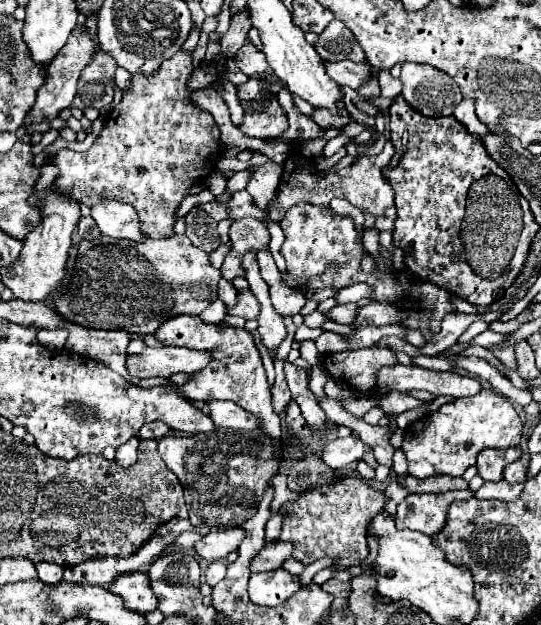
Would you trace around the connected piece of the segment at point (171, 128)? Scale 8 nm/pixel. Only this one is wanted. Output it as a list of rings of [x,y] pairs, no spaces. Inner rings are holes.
[[[176,51],[152,77],[132,75],[132,87],[124,89],[122,101],[106,117],[106,125],[96,143],[84,153],[60,149],[52,157],[52,163],[60,171],[54,183],[56,191],[74,199],[76,203],[86,203],[88,207],[102,203],[102,199],[130,203],[138,209],[142,231],[146,235],[154,235],[154,239],[174,235],[176,211],[182,199],[186,199],[190,195],[190,189],[200,185],[204,177],[216,169],[216,163],[222,157],[222,153],[218,153],[222,149],[220,129],[214,117],[208,111],[202,111],[190,99],[192,89],[188,87],[188,79],[192,77],[192,73],[192,51]]]

